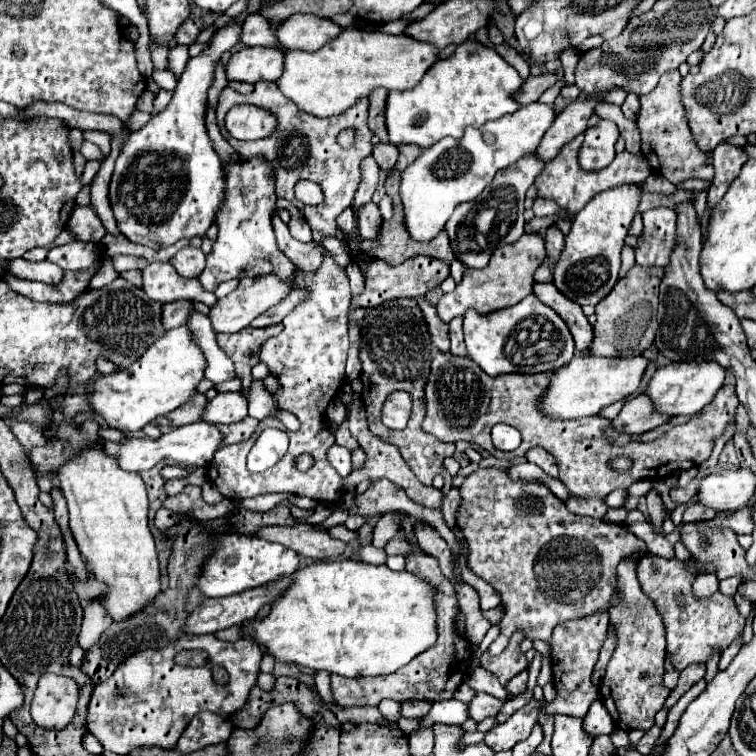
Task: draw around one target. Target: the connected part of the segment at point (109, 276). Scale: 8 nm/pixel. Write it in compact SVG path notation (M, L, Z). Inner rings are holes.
M106 256L106 258L104 258L104 262L102 262L100 272L90 280L88 290L104 288L106 284L110 284L110 282L112 282L112 280L116 280L116 278L118 278L118 272L116 272L116 270L114 270L114 266L112 266L112 258L110 258L110 256Z

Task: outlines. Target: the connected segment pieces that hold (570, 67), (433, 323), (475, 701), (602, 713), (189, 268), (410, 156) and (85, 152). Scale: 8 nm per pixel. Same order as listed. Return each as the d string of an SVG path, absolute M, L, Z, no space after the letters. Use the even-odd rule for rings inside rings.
M568 48L568 50L564 50L562 54L560 54L560 60L562 60L562 66L564 66L564 78L566 78L566 82L570 84L572 82L572 78L574 78L574 66L576 66L576 62L578 62L578 56L572 52L572 48Z
M420 300L418 304L420 304L420 308L424 310L422 314L426 316L426 324L428 324L428 328L430 328L430 334L432 334L432 342L434 342L434 346L436 346L440 352L448 352L448 350L450 350L448 326L442 324L442 320L438 320L436 308L434 308L430 302Z
M476 692L476 696L472 698L472 702L468 704L468 716L476 722L484 720L486 716L496 716L498 710L502 708L504 702L500 702L498 698L484 694L484 692Z
M598 698L592 702L588 714L584 716L584 732L590 736L590 738L598 738L602 734L612 734L614 730L614 722L612 722L612 716L608 714L604 702Z
M188 246L184 248L182 252L178 252L170 264L176 268L176 272L184 278L198 278L204 270L204 264L206 264L206 256L202 254L200 248L194 248L194 246Z
M398 146L400 156L398 156L398 164L394 166L394 170L402 170L406 168L406 164L410 164L410 160L414 160L414 156L418 156L420 148L418 146Z
M88 141L82 143L80 152L87 160L98 160L103 162L106 159L98 146Z

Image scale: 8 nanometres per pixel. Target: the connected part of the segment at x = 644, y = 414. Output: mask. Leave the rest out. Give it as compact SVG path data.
M638 394L624 402L620 414L614 420L610 420L610 424L616 432L644 434L644 432L664 424L668 418L670 416L658 416L654 412L654 408L650 408L650 400L646 400L644 394Z

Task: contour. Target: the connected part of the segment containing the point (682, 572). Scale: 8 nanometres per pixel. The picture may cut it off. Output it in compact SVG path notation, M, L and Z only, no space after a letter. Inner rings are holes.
M648 552L638 560L636 576L642 586L642 592L650 596L650 600L662 616L668 638L666 654L670 656L672 666L676 670L682 670L692 662L706 662L714 648L724 650L732 644L732 640L736 640L742 634L744 618L738 614L732 598L720 592L708 598L696 598L692 592L694 578L684 562L676 558L666 560ZM652 564L658 568L658 572L652 572Z

